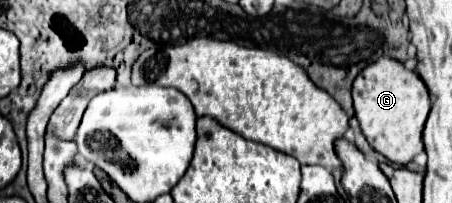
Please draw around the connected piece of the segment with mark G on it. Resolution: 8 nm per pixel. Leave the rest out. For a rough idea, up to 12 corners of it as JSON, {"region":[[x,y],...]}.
{"region":[[382,56],[356,76],[362,134],[394,164],[424,150],[426,84]]}

